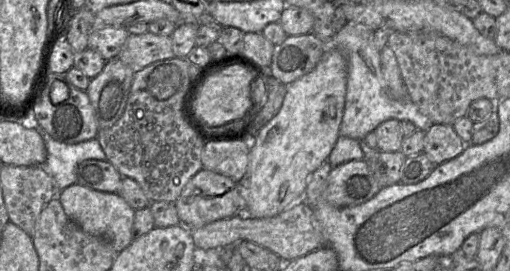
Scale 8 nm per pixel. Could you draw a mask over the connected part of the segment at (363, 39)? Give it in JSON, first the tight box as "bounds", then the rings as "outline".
{"bounds":[325,23,432,140],"outline":[[[347,23],[336,35],[334,35],[329,41],[325,42],[325,50],[337,49],[341,51],[348,62],[345,107],[339,129],[339,135],[356,140],[363,140],[369,132],[374,131],[382,122],[389,119],[396,119],[401,122],[410,121],[416,126],[417,130],[426,132],[432,123],[428,117],[419,111],[417,105],[411,101],[409,92],[408,99],[395,100],[390,96],[388,84],[382,73],[380,52],[374,45],[374,32],[374,30],[366,25]]]}

